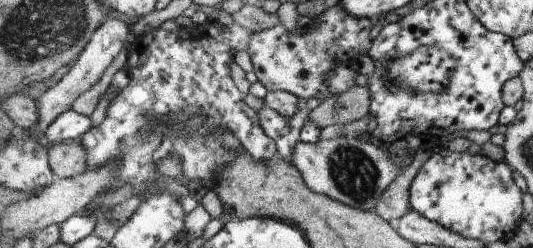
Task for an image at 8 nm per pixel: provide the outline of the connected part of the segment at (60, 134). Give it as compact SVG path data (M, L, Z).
M70 110L64 112L48 128L45 142L51 145L67 141L81 141L90 130L92 130L92 120L89 116Z

